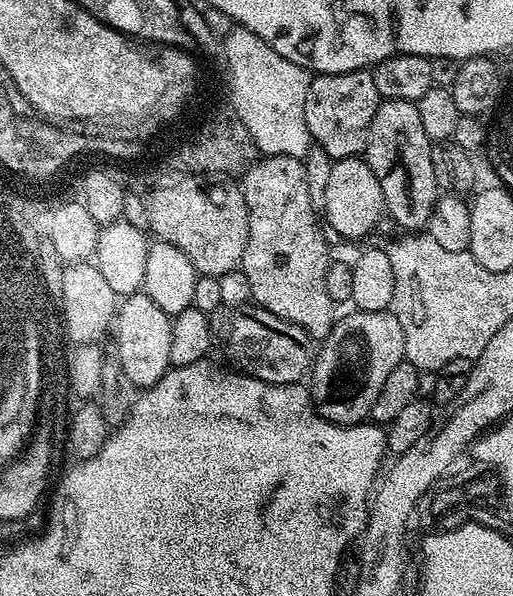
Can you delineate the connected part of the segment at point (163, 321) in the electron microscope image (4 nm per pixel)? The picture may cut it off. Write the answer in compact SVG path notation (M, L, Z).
M144 291L133 292L119 301L114 317L116 323L116 353L124 377L143 390L170 367L170 330L172 316L163 312Z

